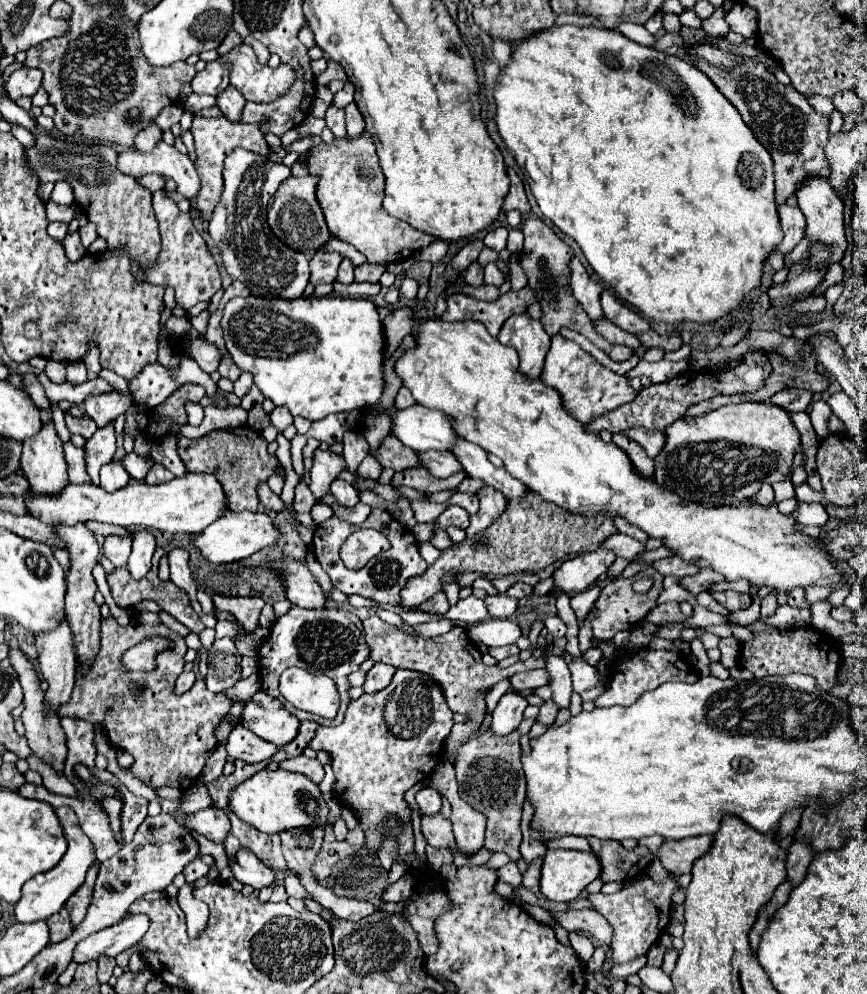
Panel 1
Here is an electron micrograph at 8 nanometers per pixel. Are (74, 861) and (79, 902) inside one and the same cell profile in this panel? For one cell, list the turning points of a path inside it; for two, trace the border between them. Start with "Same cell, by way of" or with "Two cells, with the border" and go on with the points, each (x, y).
Two cells, with the border (65, 907), (67, 900), (85, 881), (91, 864), (97, 861)

